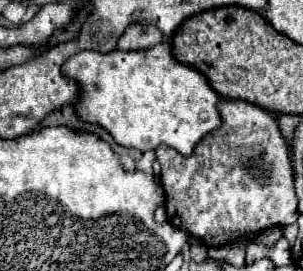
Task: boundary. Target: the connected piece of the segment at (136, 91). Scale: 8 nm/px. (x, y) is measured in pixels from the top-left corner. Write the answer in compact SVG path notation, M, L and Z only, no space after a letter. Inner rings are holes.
M169 40L159 42L151 50L137 52L79 52L65 62L63 70L81 84L83 94L75 106L79 116L87 122L101 124L119 146L145 152L167 144L189 156L205 134L221 126L221 114L217 110L221 98L211 90L199 70L183 66L171 54Z

